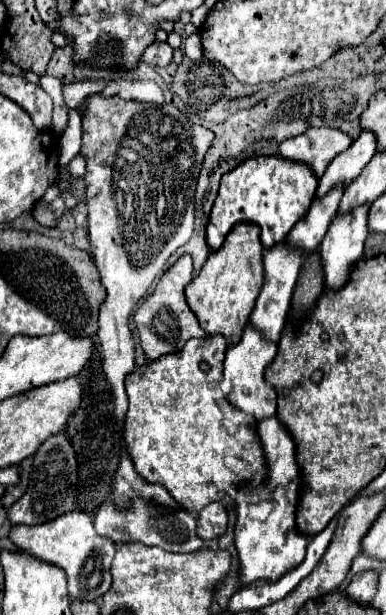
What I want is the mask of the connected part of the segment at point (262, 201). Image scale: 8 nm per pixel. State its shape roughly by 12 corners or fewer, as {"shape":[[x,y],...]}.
{"shape":[[280,156],[222,176],[210,252],[240,222],[280,244],[308,212],[318,178]]}

